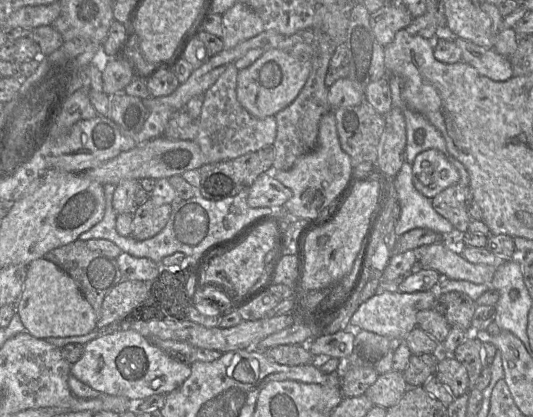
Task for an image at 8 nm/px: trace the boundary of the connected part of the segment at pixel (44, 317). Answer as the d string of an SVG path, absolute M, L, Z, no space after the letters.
M39 258L27 266L20 300L16 312L28 333L39 339L81 336L94 331L96 315L76 282L54 263Z

